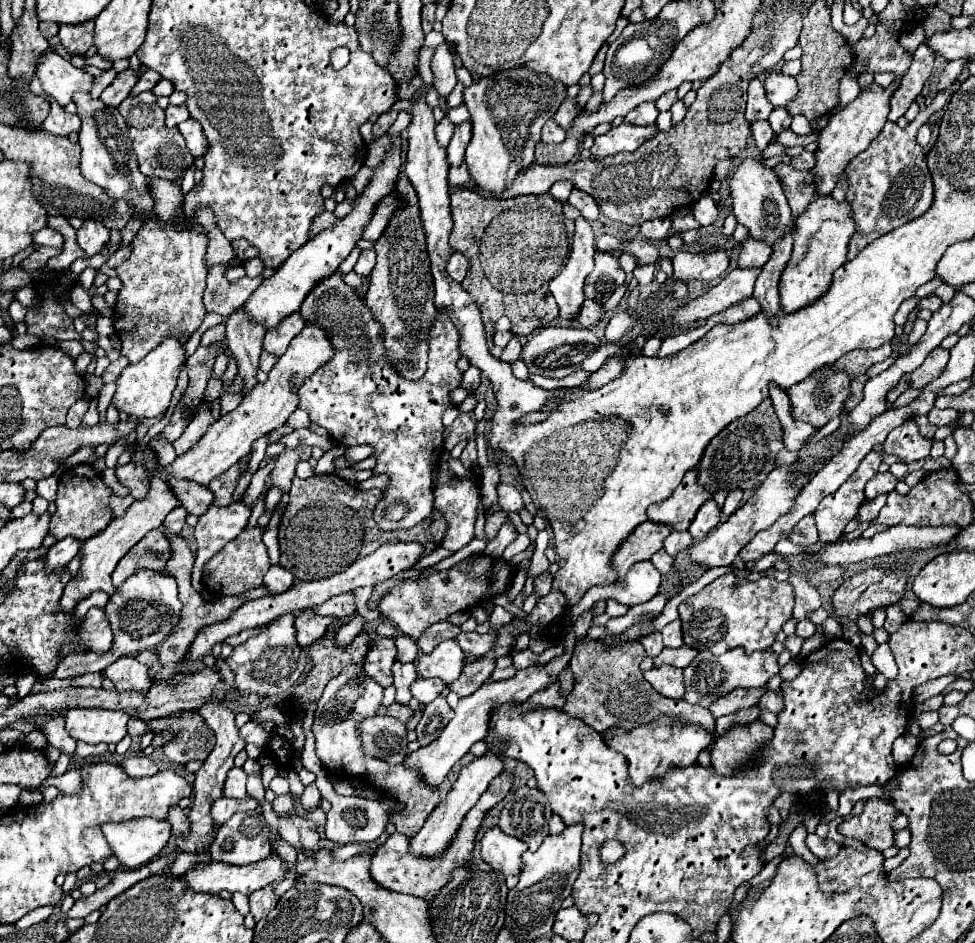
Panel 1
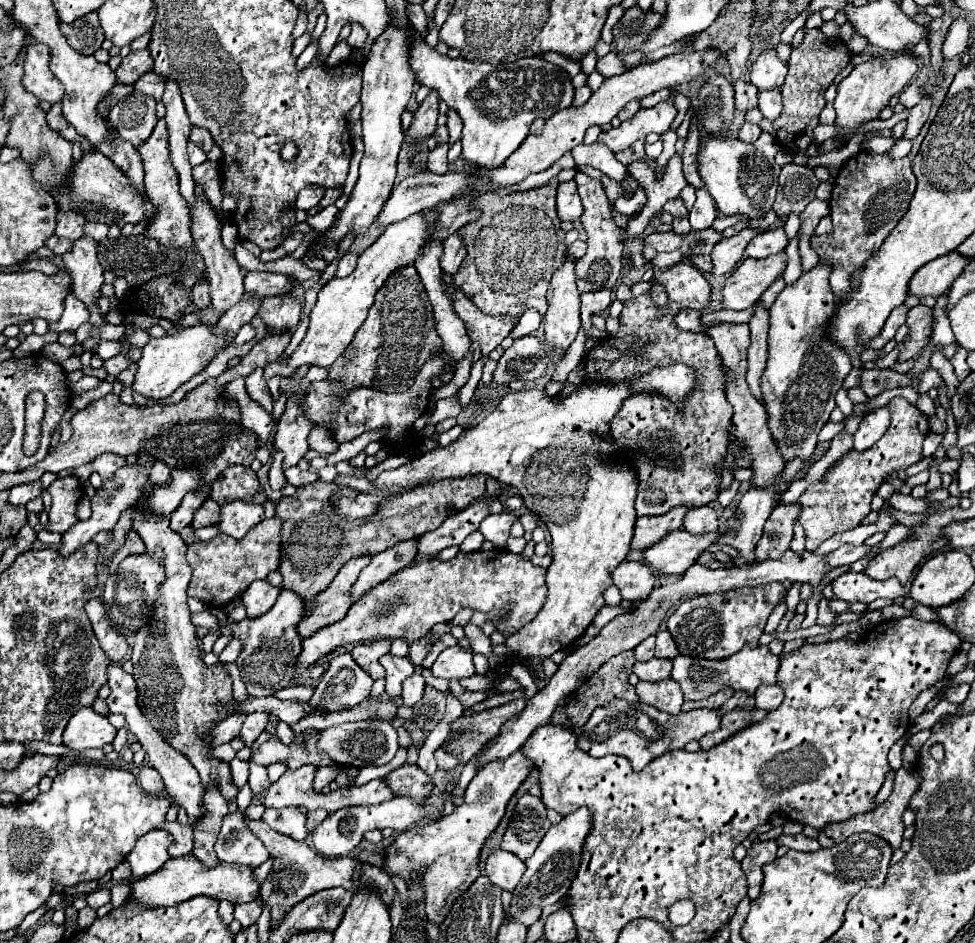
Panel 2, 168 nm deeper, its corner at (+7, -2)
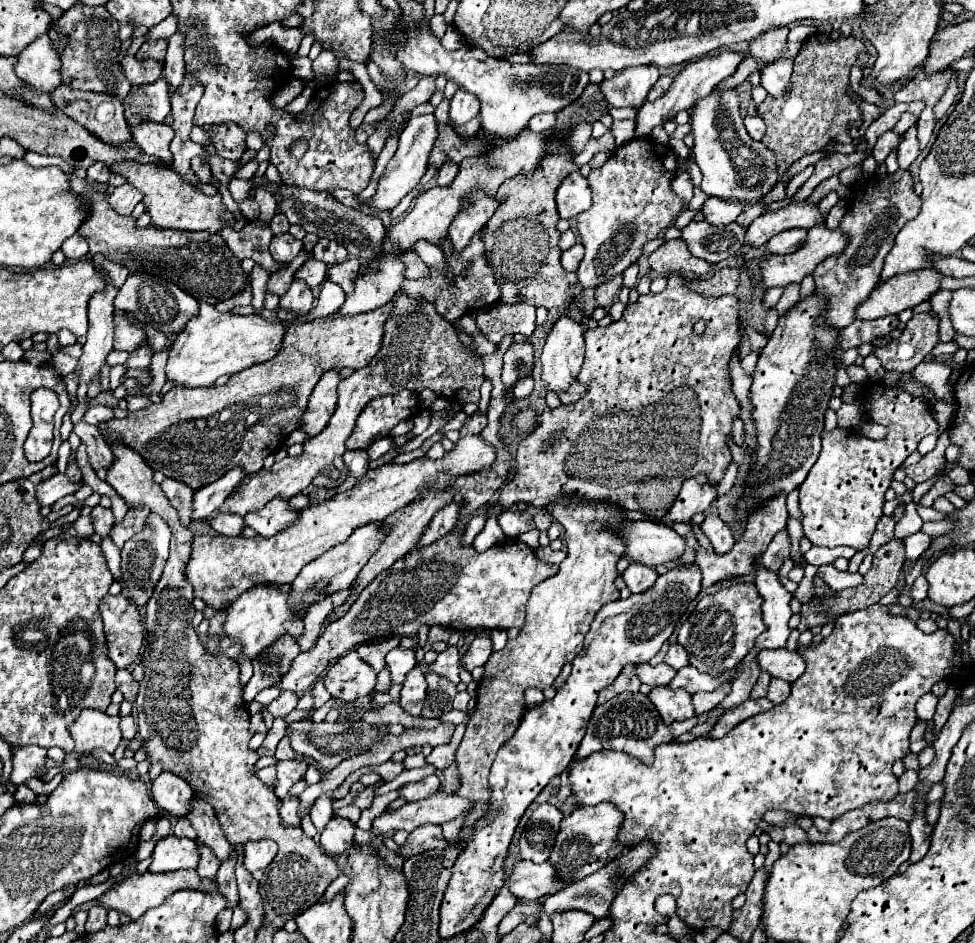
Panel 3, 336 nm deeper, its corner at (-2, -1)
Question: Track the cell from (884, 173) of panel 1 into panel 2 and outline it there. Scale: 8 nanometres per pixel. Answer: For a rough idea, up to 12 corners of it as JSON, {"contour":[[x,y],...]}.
{"contour":[[907,157],[839,169],[833,229],[811,237],[837,303],[909,209]]}

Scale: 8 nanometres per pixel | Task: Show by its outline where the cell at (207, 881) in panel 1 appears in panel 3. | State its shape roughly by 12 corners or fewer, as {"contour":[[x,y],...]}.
{"contour":[[196,870],[132,874],[98,898],[140,918],[178,890],[218,892]]}

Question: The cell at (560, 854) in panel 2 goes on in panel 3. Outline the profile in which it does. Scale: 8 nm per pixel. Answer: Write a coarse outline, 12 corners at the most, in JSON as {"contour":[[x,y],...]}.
{"contour":[[606,802],[560,822],[548,862],[566,886],[622,854]]}

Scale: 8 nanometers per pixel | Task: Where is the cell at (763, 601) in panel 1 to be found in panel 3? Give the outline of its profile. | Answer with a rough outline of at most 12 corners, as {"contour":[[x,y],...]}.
{"contour":[[740,582],[698,600],[678,644],[698,670],[732,670],[766,630]]}

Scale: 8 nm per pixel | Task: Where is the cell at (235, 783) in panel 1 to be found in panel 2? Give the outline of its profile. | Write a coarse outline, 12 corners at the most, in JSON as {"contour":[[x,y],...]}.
{"contour":[[235,757],[229,765],[241,789],[249,777],[249,763]]}

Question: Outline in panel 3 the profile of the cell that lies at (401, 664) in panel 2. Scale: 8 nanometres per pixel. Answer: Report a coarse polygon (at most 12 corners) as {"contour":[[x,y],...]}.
{"contour":[[394,648],[386,656],[392,682],[402,684],[416,666],[414,650]]}

